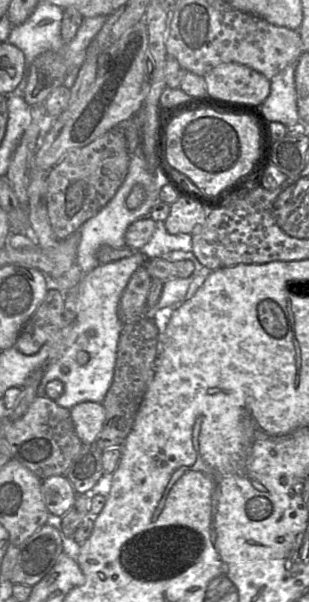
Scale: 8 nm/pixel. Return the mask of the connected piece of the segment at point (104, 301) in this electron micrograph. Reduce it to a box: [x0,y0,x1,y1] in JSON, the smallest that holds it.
[37,252,146,410]

